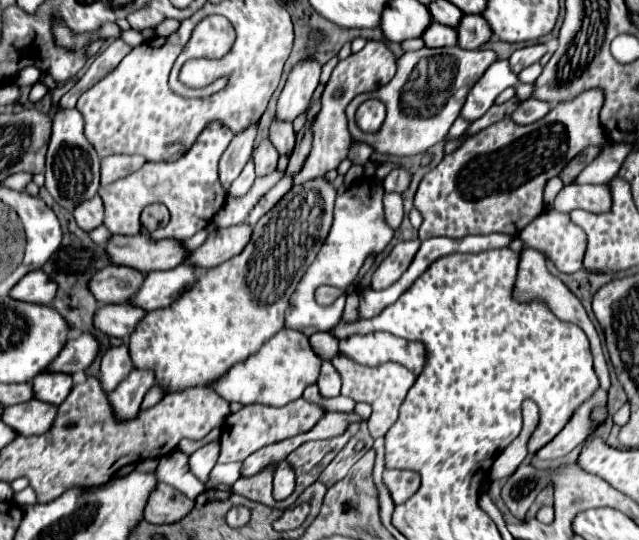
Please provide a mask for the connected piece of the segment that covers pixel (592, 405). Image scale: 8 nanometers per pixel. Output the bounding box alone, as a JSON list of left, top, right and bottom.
[536,389,606,459]

